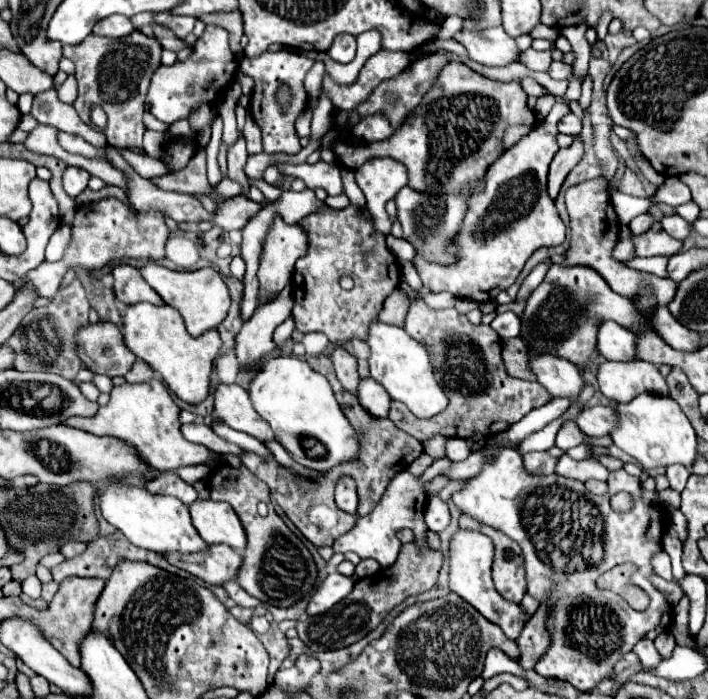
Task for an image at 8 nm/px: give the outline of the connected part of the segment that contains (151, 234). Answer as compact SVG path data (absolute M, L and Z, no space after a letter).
M105 198L99 202L91 202L85 206L77 208L75 220L73 220L73 240L71 246L67 248L63 260L59 262L43 262L35 270L31 270L19 284L17 288L29 280L39 296L51 298L57 294L59 284L69 268L77 270L101 270L109 262L115 260L163 260L165 258L165 244L169 240L169 230L163 214L159 212L149 212L149 214L133 214L123 202L117 198Z

